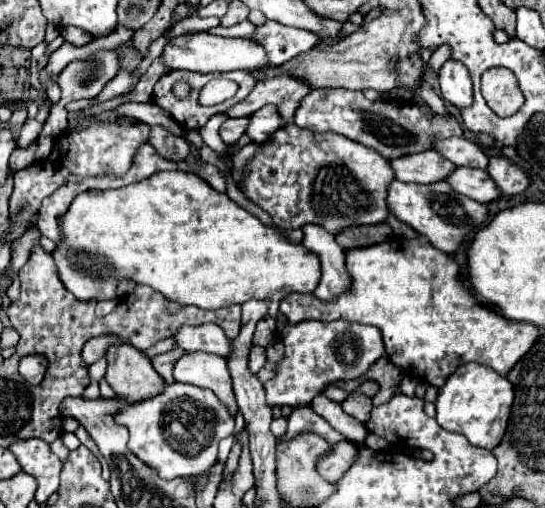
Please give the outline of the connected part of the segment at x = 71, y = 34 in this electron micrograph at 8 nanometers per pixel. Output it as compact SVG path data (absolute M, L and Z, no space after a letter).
M64 26L64 28L60 28L60 36L64 38L64 42L70 42L74 46L84 46L84 44L92 42L92 34L88 34L82 28L76 28L76 26Z

